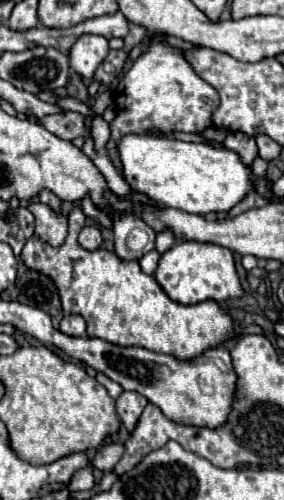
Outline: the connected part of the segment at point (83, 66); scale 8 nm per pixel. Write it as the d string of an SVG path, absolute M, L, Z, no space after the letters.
M83 35L79 37L79 41L71 47L69 53L69 61L71 67L83 77L83 79L91 79L95 69L103 63L103 59L109 53L109 45L107 39L101 35Z

